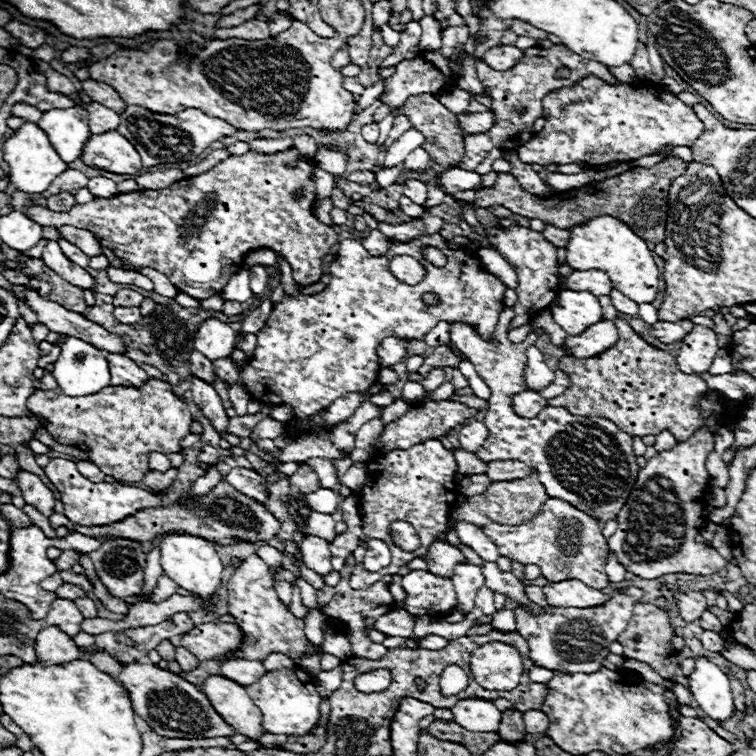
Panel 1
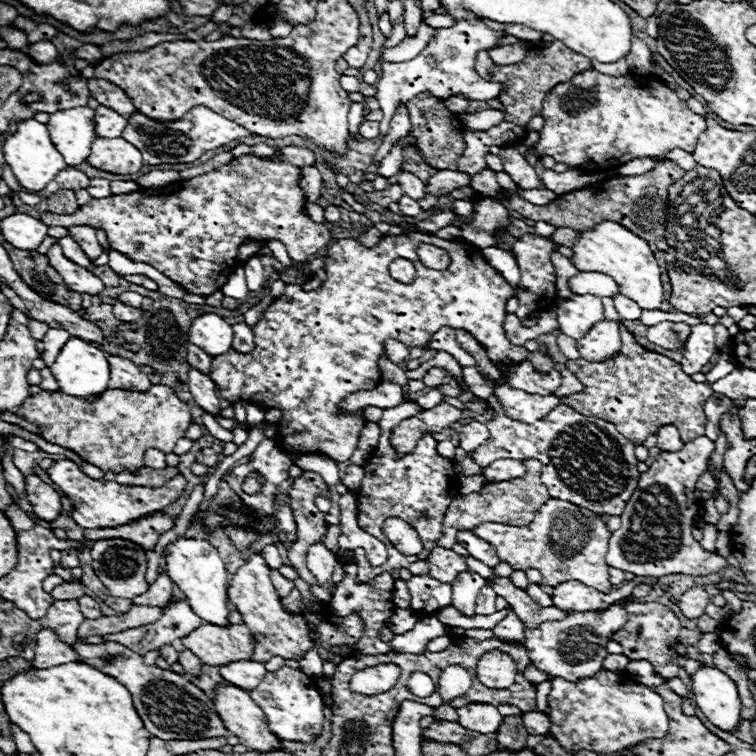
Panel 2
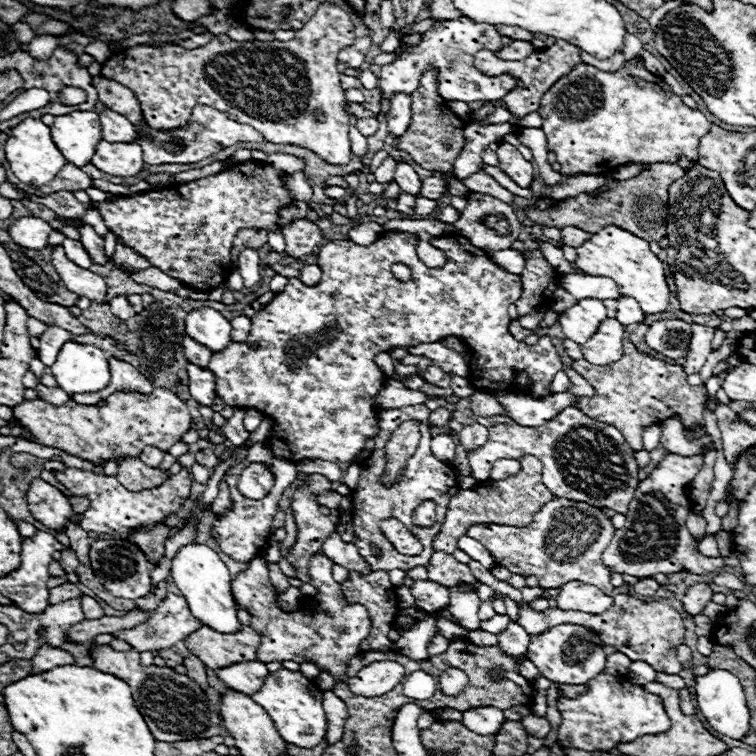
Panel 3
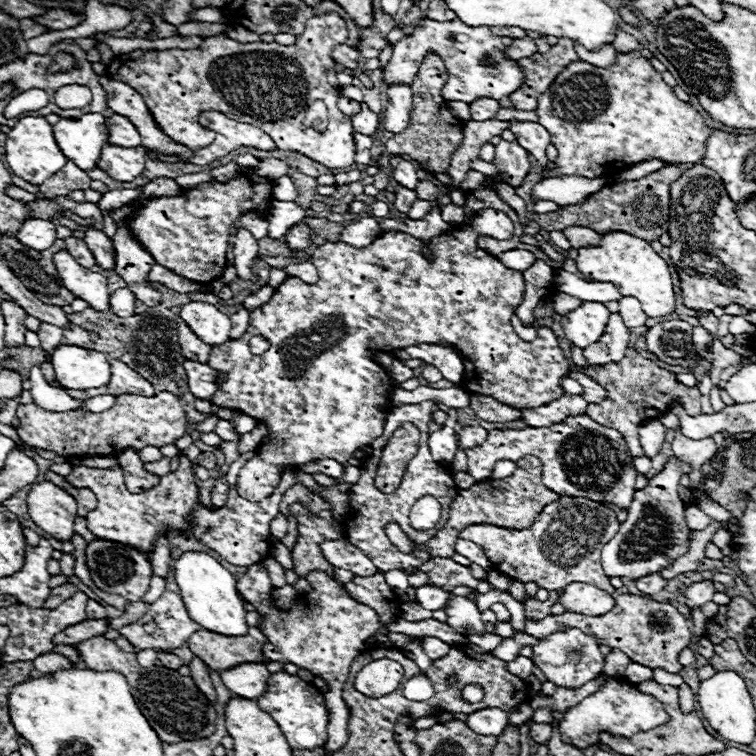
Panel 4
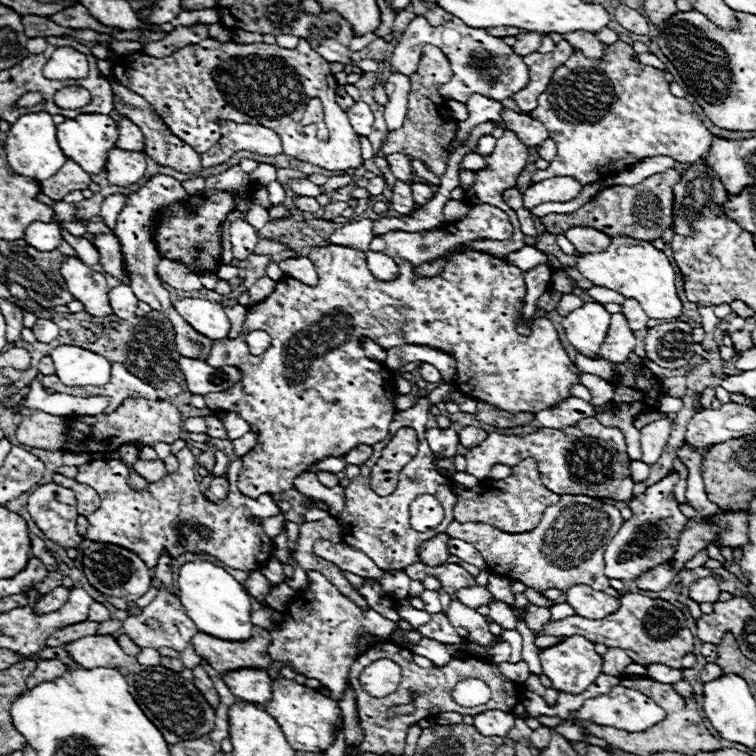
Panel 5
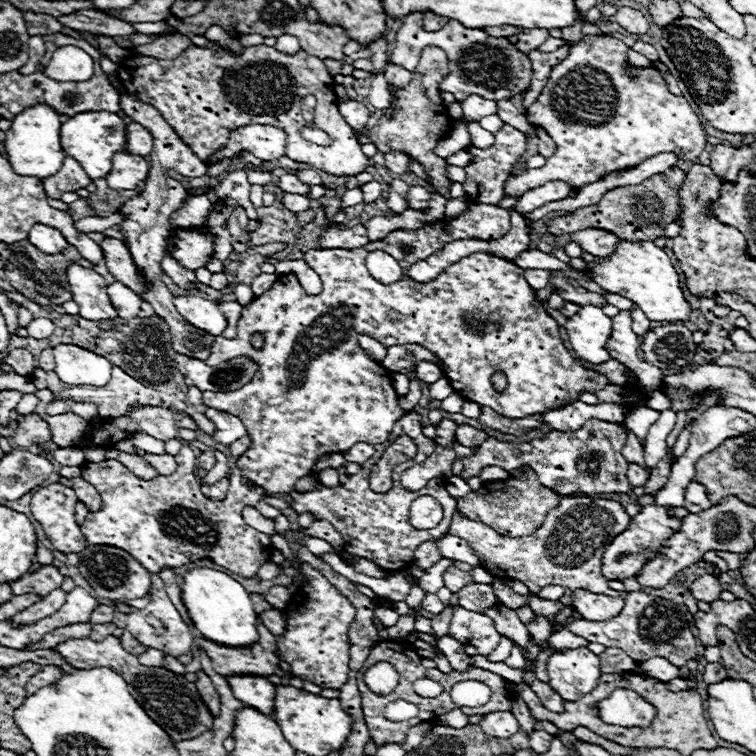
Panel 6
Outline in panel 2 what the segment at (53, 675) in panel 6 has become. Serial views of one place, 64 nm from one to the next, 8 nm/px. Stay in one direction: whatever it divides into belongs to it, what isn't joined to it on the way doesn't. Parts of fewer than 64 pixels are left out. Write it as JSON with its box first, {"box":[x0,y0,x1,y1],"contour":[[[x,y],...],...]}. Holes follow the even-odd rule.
{"box":[34,630,80,668],"contour":[[[40,630],[40,634],[36,634],[34,668],[50,668],[76,660],[80,660],[80,656],[74,652],[74,648],[66,642],[60,642],[52,630]]]}

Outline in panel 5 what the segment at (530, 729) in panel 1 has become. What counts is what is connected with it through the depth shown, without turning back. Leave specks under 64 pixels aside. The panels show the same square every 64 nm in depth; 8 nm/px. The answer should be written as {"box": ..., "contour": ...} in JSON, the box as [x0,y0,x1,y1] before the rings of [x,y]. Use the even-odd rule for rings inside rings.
{"box":[530,726,550,750],"contour":[[[540,726],[536,730],[532,730],[532,736],[530,736],[530,744],[536,746],[538,750],[544,750],[550,742],[550,728],[548,726]]]}

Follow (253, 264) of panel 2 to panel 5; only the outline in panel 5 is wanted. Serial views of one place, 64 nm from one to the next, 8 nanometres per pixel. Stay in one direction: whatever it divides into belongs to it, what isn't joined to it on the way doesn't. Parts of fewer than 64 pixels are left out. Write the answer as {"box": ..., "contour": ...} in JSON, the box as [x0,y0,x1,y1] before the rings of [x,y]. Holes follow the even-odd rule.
{"box":[230,220,258,260],"contour":[[[236,220],[230,224],[230,242],[234,258],[246,260],[250,254],[254,254],[254,248],[258,244],[258,234],[246,220]]]}

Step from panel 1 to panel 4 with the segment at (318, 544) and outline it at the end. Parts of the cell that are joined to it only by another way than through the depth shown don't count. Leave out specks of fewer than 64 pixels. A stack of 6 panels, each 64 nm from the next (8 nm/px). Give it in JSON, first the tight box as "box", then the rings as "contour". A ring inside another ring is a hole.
{"box":[236,564,380,752],"contour":[[[252,564],[244,576],[236,580],[236,590],[244,602],[248,602],[258,614],[258,628],[264,632],[268,642],[262,648],[264,662],[292,662],[300,668],[308,668],[316,676],[328,682],[326,706],[328,706],[328,744],[326,752],[338,750],[348,740],[348,706],[342,698],[342,686],[348,680],[348,670],[352,660],[364,650],[364,642],[380,628],[380,620],[372,608],[352,600],[344,588],[332,580],[322,570],[312,570],[310,574],[312,592],[302,594],[302,602],[294,604],[290,610],[282,611],[273,605],[271,592],[274,589],[266,569],[262,564]]]}

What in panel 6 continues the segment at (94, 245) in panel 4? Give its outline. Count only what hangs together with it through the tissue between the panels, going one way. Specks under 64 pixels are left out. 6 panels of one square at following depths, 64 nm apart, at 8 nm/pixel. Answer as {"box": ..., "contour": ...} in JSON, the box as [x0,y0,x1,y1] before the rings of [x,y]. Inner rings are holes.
{"box":[100,238,142,292],"contour":[[[104,238],[100,242],[100,248],[104,250],[104,262],[106,262],[106,268],[108,272],[124,282],[128,288],[140,292],[142,290],[142,278],[138,276],[138,270],[128,254],[128,248],[122,240],[118,238]]]}

